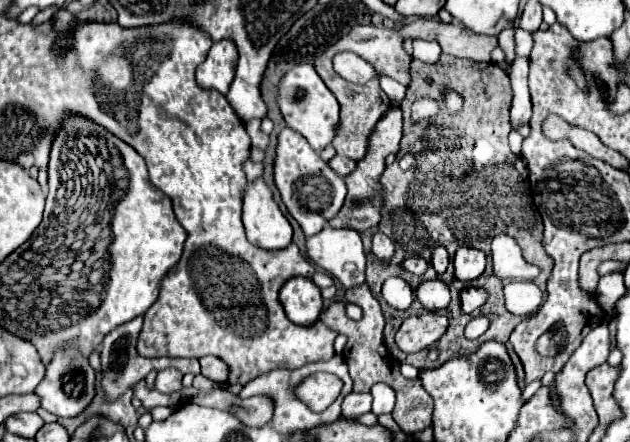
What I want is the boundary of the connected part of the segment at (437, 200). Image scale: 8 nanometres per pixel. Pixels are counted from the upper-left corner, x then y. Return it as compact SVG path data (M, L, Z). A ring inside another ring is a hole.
M442 55L436 65L426 65L414 59L410 73L412 81L400 105L404 113L404 135L396 157L402 157L404 153L414 153L418 165L414 167L414 171L402 171L396 161L384 169L382 187L386 191L386 201L382 209L382 221L368 233L382 231L390 237L396 237L400 247L410 253L422 253L422 249L444 245L450 259L454 257L458 247L476 247L488 257L486 271L478 277L478 283L490 293L490 297L486 305L478 311L478 315L486 315L490 319L490 327L480 339L470 341L464 337L464 327L472 319L472 315L466 315L460 309L460 291L466 285L454 277L452 267L448 267L448 271L442 275L442 281L450 285L452 303L448 305L448 309L442 311L450 319L450 325L448 331L434 345L438 349L438 359L430 361L426 353L404 355L394 343L390 343L390 337L384 337L384 345L396 359L408 361L418 369L436 369L450 357L476 353L482 341L508 343L510 333L522 321L522 317L506 311L502 295L504 281L500 281L492 271L490 243L494 235L502 233L504 229L516 229L516 241L522 247L522 257L528 263L540 267L540 275L534 279L540 289L546 287L546 279L552 271L552 259L546 257L546 251L542 247L544 225L540 213L532 205L528 169L524 165L524 159L512 153L508 145L512 105L508 73L496 63L476 63L452 55ZM424 77L432 77L432 85L424 83ZM444 89L456 91L464 101L462 109L456 115L450 115L444 107ZM426 95L436 99L442 111L440 115L436 115L436 121L414 125L410 119L410 107L418 97Z

